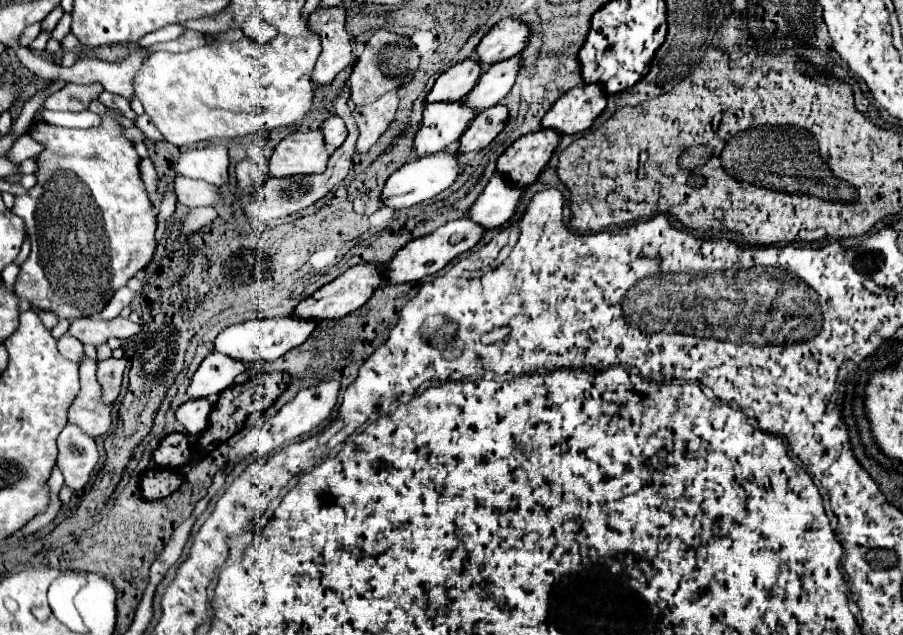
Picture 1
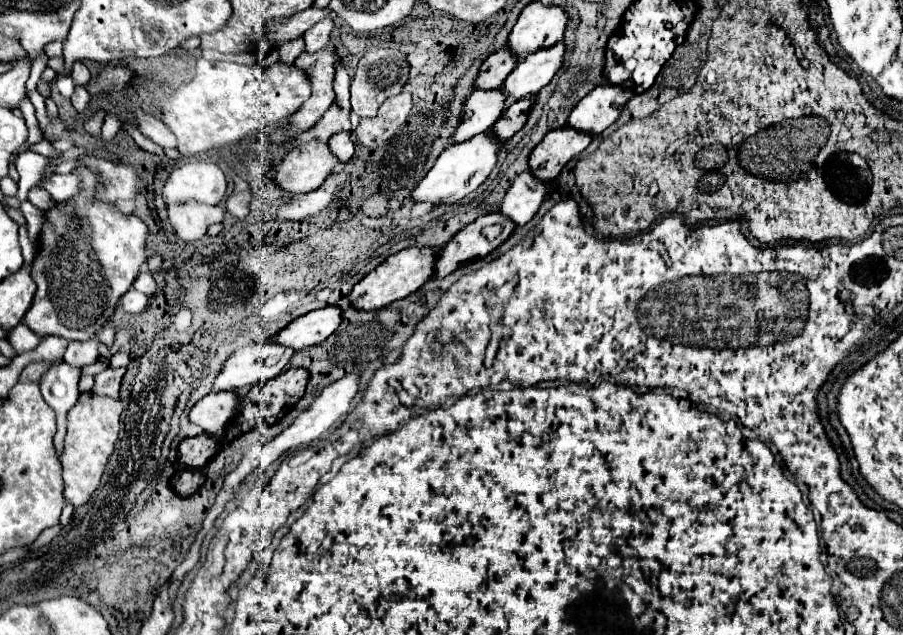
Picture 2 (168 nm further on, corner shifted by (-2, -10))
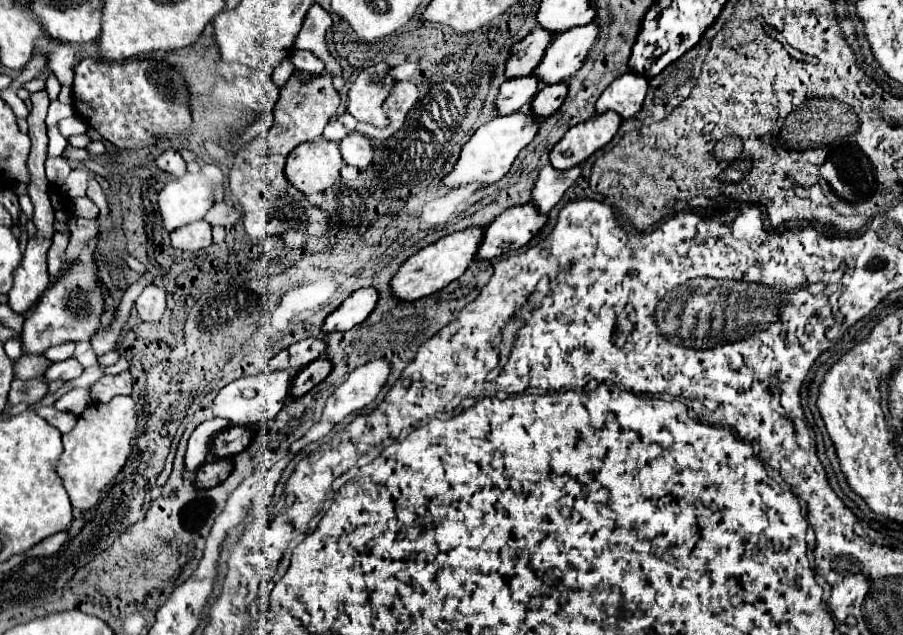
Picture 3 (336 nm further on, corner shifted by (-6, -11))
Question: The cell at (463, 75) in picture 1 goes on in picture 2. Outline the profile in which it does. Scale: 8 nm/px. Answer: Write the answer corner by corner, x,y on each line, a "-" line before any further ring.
502,48
498,52
492,52
480,66
478,76
474,78
474,90
494,90
500,88
506,76
516,66
518,58
510,54
508,48

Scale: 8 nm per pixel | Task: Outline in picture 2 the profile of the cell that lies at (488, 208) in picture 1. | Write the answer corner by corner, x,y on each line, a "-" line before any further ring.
530,172
518,174
504,194
498,214
510,218
516,226
524,226
540,208
546,194
546,184
534,180

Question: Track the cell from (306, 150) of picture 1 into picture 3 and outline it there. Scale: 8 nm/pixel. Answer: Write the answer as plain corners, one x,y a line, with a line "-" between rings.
324,137
298,145
286,161
288,181
304,195
320,193
340,179
344,159
338,143

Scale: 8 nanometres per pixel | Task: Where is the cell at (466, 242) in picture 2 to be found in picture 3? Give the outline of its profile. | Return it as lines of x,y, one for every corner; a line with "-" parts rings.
530,201
526,205
510,207
496,217
492,225
484,231
482,247
478,249
476,259
494,259
508,251
524,247
538,231
546,225
548,215
540,213
538,207

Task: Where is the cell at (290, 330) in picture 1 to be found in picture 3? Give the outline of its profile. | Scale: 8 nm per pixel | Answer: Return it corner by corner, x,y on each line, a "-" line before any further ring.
374,287
354,291
330,317
326,317
326,331
346,331
360,325
376,307
378,291

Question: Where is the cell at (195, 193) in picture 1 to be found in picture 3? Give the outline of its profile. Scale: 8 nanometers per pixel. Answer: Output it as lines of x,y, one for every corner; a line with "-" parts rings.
194,221
194,225
184,225
170,233
170,245
182,251
200,251
212,243
210,231
212,227
206,225
206,221

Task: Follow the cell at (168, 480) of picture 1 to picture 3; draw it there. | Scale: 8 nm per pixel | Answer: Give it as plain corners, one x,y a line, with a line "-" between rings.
218,459
218,461
210,461
206,465
202,465
198,469
198,477
196,477
196,485
200,485
202,489
214,487
218,483
222,483
232,471
232,459

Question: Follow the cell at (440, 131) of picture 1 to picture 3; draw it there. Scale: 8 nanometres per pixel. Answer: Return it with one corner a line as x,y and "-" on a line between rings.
526,75
526,77
518,77
518,79
508,79
500,89
500,95
496,99
496,109
500,115
514,113
524,103
532,101
532,97
538,91
540,91
540,77

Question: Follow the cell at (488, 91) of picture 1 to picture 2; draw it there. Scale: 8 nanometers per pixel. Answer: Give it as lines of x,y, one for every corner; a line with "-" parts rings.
558,42
550,48
542,48
538,52
532,52
516,68
510,72
510,76
502,84
502,94
508,100
522,100
526,96
536,94
542,86
546,86
556,70
562,64
564,56
564,44

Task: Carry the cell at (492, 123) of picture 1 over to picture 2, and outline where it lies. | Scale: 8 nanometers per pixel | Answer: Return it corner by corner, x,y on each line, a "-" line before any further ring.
524,98
524,100
516,100
510,108
506,108
502,112
502,116
498,118
498,122
492,126
492,136
498,138
500,142
510,140
526,122
528,110
532,106
532,98

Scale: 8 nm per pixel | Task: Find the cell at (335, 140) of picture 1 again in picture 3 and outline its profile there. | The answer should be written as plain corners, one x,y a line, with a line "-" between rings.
350,133
346,139
340,141
340,153
342,153
346,165
352,165
360,171
370,167
372,151
374,149
372,149
368,137
364,137
360,133

